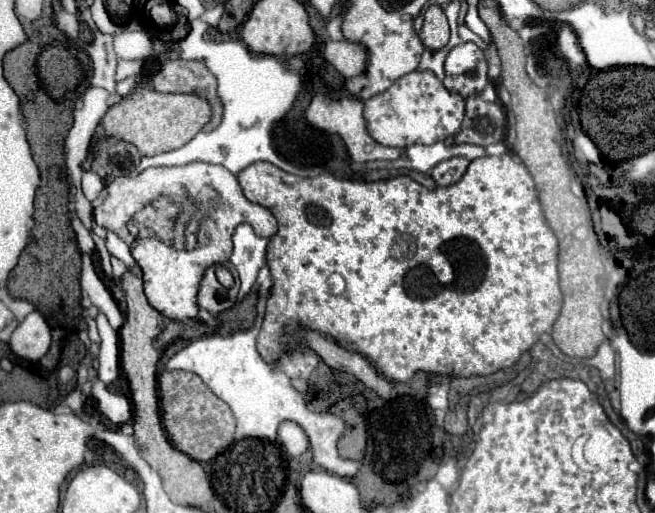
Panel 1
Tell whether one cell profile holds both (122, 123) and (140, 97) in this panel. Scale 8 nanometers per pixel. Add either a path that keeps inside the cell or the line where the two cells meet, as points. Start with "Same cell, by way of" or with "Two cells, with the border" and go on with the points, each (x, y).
Same cell, by way of (132, 110)

